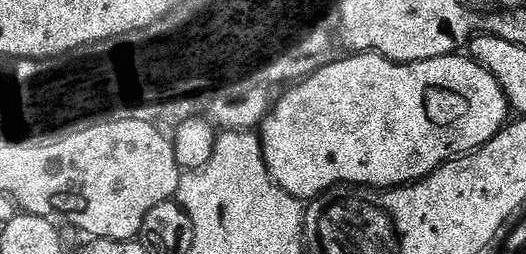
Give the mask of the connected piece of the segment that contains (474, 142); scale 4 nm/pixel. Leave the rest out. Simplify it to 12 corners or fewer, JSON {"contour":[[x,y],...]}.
{"contour":[[348,54],[259,125],[272,181],[311,202],[402,188],[510,120],[453,54]]}

